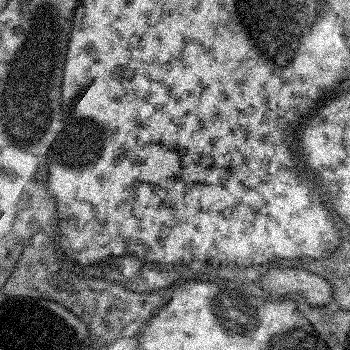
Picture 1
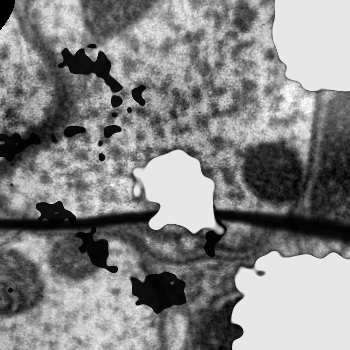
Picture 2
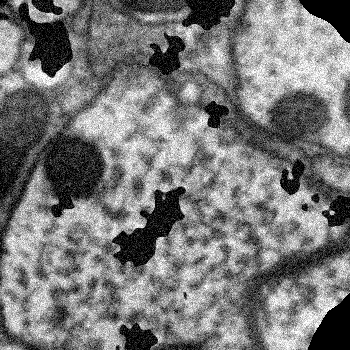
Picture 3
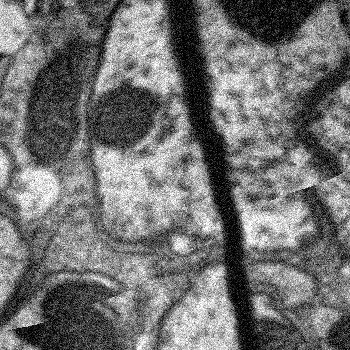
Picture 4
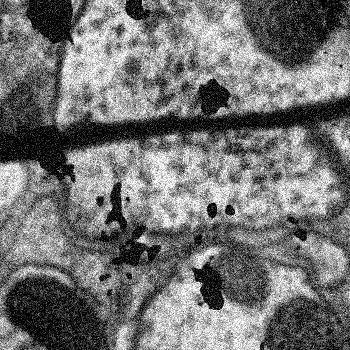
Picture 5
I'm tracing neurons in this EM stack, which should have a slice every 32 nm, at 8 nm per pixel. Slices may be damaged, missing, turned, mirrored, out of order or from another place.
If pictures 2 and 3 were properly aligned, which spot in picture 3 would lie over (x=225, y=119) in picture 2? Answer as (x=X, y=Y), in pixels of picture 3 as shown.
(x=102, y=234)

